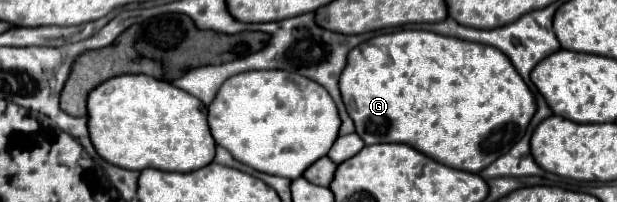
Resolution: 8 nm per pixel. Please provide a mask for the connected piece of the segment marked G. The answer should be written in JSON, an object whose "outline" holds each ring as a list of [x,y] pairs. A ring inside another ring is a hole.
{"outline":[[[404,29],[364,41],[348,53],[348,65],[340,75],[338,87],[356,133],[366,145],[404,143],[442,165],[460,171],[464,169],[468,173],[480,173],[498,159],[498,155],[510,151],[510,147],[522,139],[532,115],[536,113],[530,89],[502,51],[432,31]]]}

